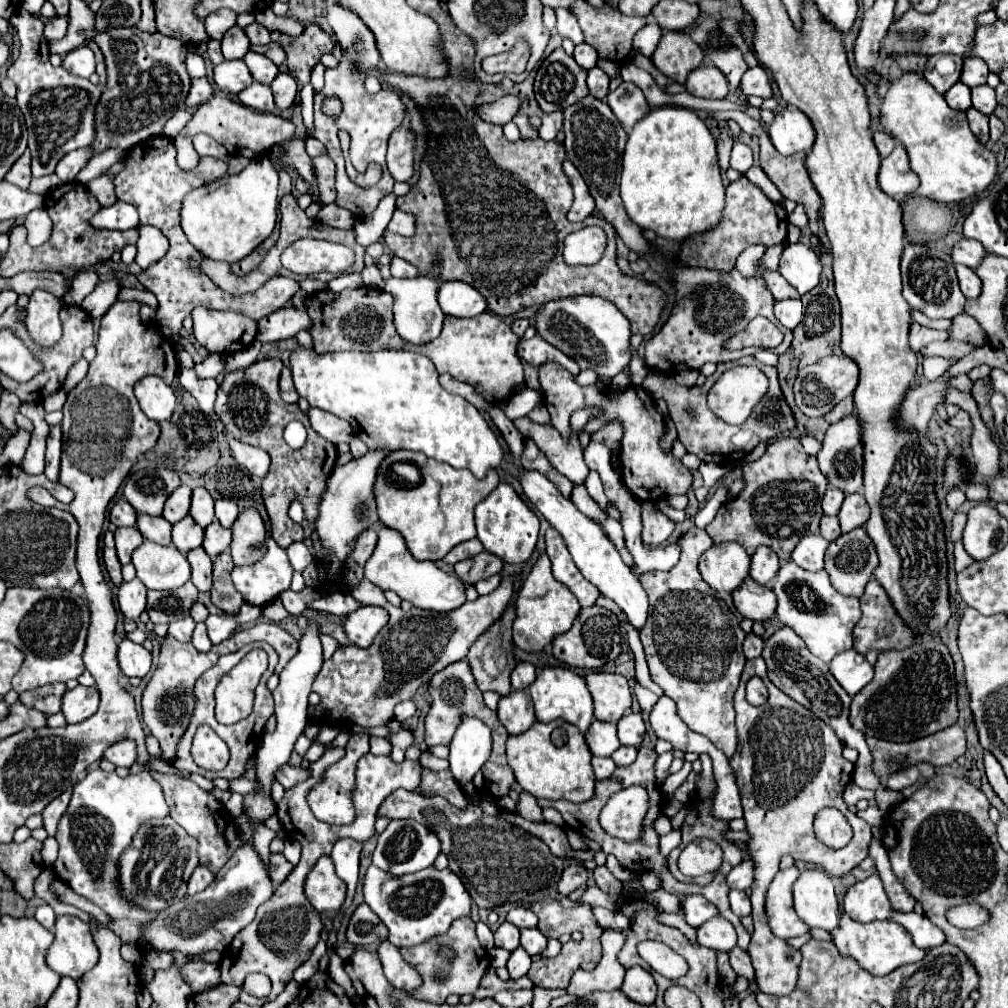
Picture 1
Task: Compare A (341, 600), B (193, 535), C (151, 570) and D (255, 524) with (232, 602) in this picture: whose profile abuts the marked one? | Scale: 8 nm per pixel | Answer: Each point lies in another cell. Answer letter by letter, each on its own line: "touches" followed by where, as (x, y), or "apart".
A: apart
B: apart
C: apart
D: touches (231, 558)

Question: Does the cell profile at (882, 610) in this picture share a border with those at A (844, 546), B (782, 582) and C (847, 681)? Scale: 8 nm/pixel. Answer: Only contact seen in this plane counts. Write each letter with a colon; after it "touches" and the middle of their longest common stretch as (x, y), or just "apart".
A: touches (864, 587)
B: touches (857, 622)
C: touches (858, 651)

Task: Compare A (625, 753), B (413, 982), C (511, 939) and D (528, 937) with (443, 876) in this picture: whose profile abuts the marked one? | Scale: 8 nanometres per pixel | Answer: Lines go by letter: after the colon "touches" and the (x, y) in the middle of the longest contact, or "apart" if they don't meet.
A: apart
B: touches (393, 943)
C: apart
D: apart

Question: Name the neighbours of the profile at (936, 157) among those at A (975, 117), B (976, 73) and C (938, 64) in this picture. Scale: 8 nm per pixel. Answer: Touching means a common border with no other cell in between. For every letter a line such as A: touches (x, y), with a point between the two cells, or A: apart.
A: touches (971, 131)
B: apart
C: touches (931, 84)

